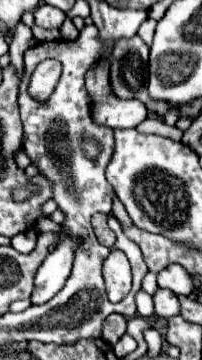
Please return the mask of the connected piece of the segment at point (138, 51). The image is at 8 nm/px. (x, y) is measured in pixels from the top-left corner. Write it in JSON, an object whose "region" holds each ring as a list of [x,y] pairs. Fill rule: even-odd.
{"region":[[[140,36],[130,40],[118,40],[114,46],[112,66],[110,66],[110,82],[114,84],[114,92],[122,98],[138,98],[148,110],[156,114],[166,114],[170,106],[166,102],[152,102],[146,92],[148,80],[148,46]]]}

